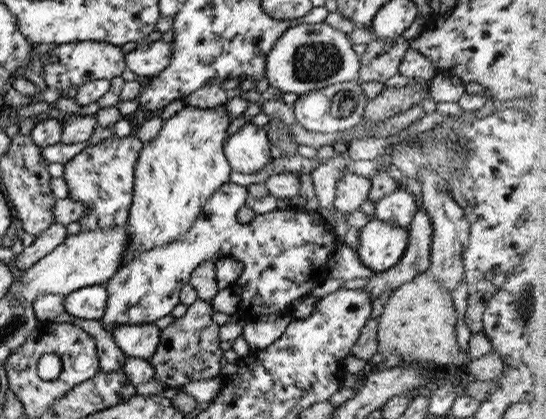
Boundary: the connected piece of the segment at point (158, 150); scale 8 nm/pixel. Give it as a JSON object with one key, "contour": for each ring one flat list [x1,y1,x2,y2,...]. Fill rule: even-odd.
{"contour":[[224,105,217,107,181,108,168,119,162,120,162,128,147,143,143,143,135,161,134,180,131,205,126,219,128,244,122,257,123,264,142,251,159,247,175,241,180,235,187,233,195,218,200,214,202,205,214,191,225,182,229,182,231,169,223,156,223,135,231,119,223,110]]}

